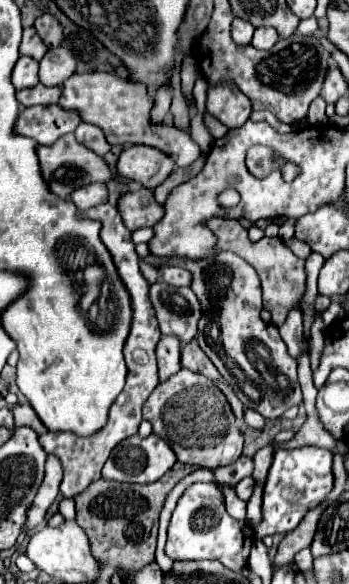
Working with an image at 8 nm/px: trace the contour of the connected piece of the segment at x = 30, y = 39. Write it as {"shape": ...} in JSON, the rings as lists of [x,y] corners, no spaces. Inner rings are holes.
{"shape":[[[24,28],[24,36],[22,36],[22,44],[20,44],[20,56],[32,56],[34,60],[42,60],[46,50],[48,50],[48,46],[38,36],[38,32],[34,28]]]}

